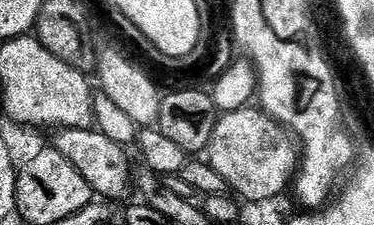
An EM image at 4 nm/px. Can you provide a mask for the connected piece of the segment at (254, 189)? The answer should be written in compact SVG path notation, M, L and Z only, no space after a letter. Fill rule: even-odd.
M248 105L235 112L224 112L218 118L207 148L207 162L213 166L215 173L219 173L219 177L223 177L226 188L242 200L277 199L285 190L290 190L287 173L291 173L291 167L299 167L299 151L291 151L294 140L284 126L275 129L275 125L265 121L264 110L252 109Z

